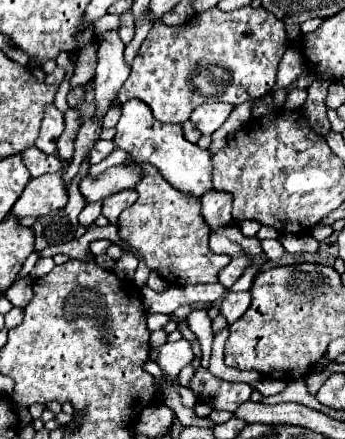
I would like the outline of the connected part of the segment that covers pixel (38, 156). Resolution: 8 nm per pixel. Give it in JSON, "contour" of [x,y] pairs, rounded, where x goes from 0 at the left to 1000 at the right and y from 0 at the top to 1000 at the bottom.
{"contour":[[[101,333],[84,337],[78,346],[61,346],[61,360],[96,405],[113,396],[130,396],[130,392],[159,392],[159,383],[177,383],[177,374],[183,374],[159,351],[136,355],[119,342],[107,342]]]}

